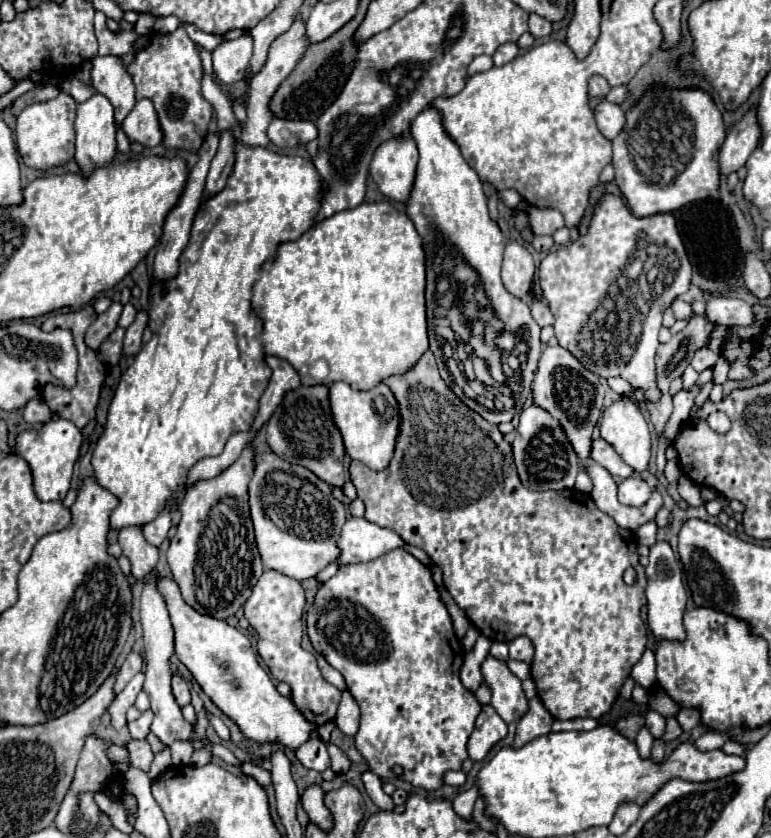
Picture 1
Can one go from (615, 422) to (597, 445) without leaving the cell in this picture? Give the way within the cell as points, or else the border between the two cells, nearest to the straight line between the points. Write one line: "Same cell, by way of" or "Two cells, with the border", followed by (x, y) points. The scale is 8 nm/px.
Two cells, with the border (601, 437), (616, 449), (616, 452), (618, 452), (626, 464), (634, 468), (636, 474)

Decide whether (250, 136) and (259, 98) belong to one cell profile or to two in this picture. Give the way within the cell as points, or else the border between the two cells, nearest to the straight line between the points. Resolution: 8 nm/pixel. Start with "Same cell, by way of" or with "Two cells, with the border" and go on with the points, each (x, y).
Same cell, by way of (256, 118)

